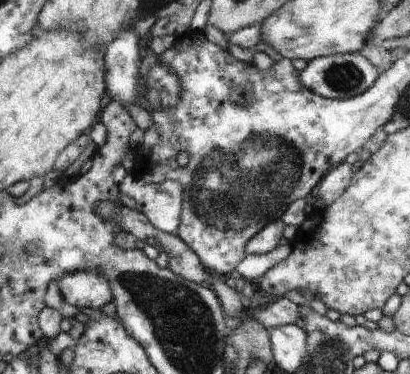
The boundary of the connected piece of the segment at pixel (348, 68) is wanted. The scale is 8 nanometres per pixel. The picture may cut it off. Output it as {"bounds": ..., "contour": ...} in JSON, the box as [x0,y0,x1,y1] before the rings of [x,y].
{"bounds":[301,53,379,99],"contour":[[[341,53],[316,58],[301,72],[301,84],[326,99],[350,99],[366,93],[379,78],[374,65],[359,53]]]}

